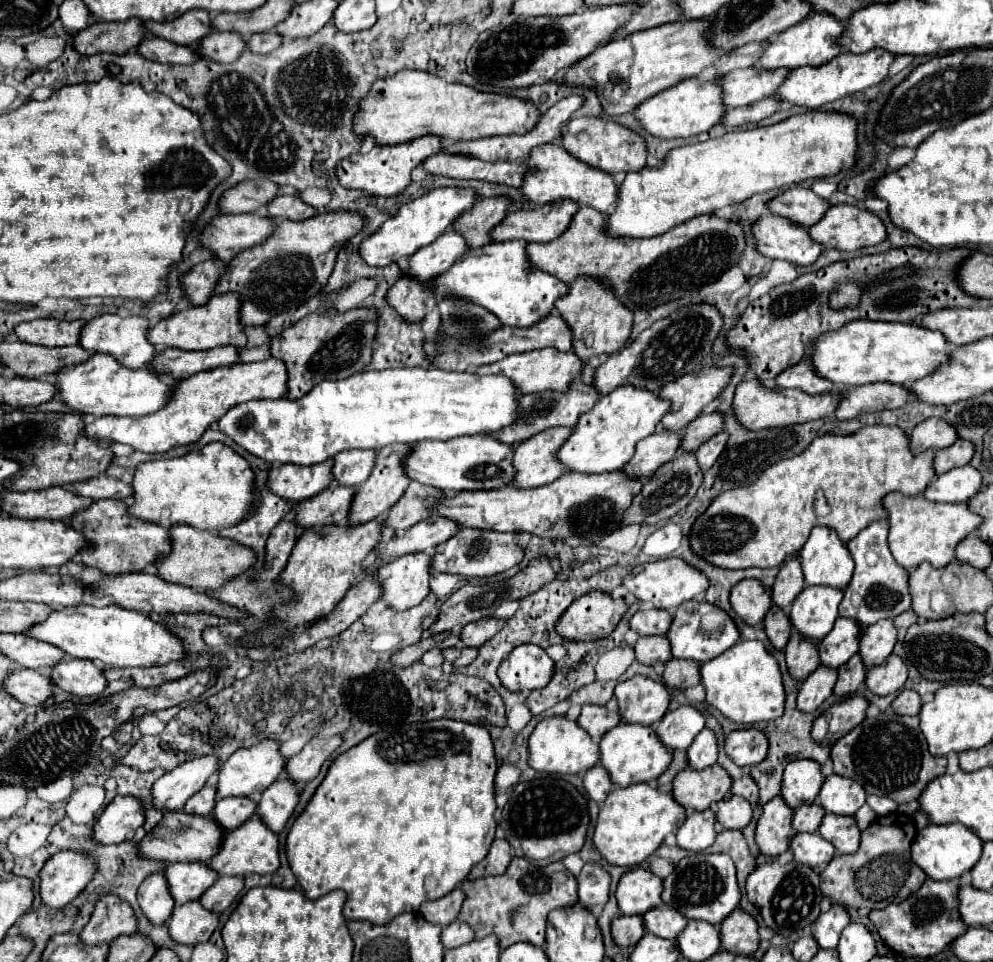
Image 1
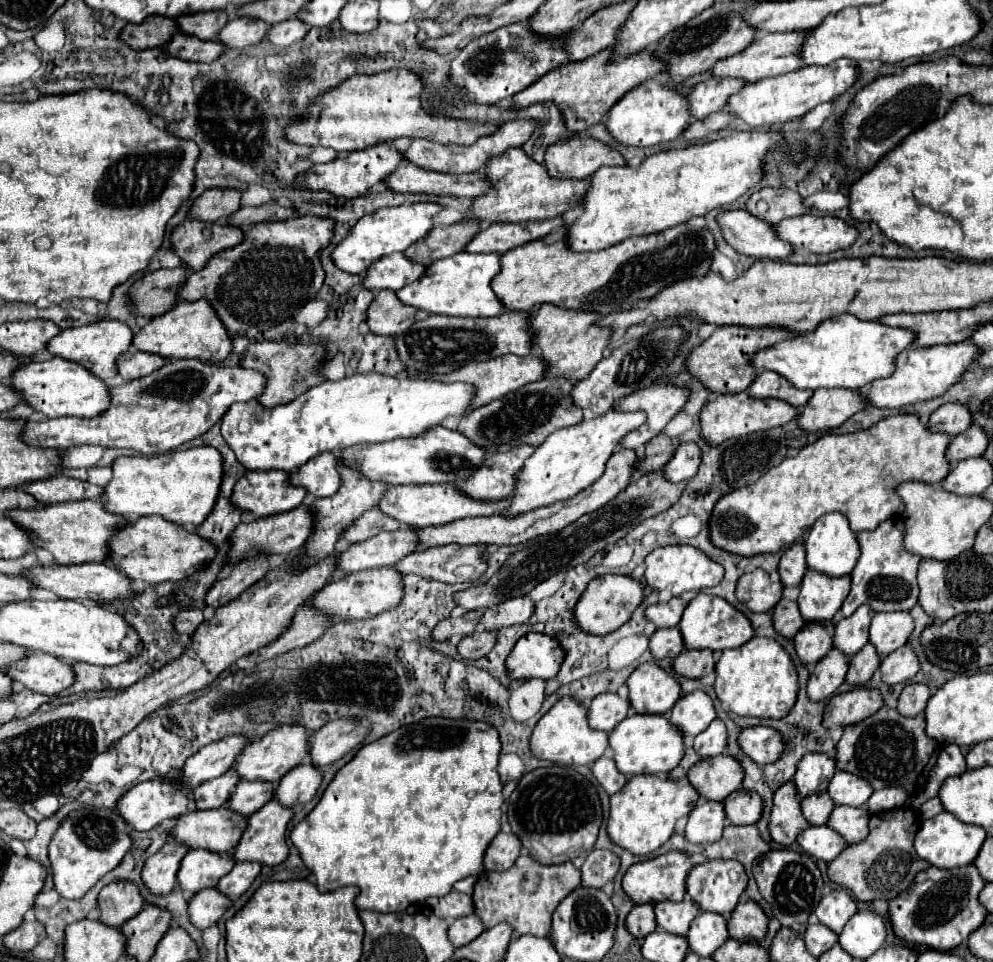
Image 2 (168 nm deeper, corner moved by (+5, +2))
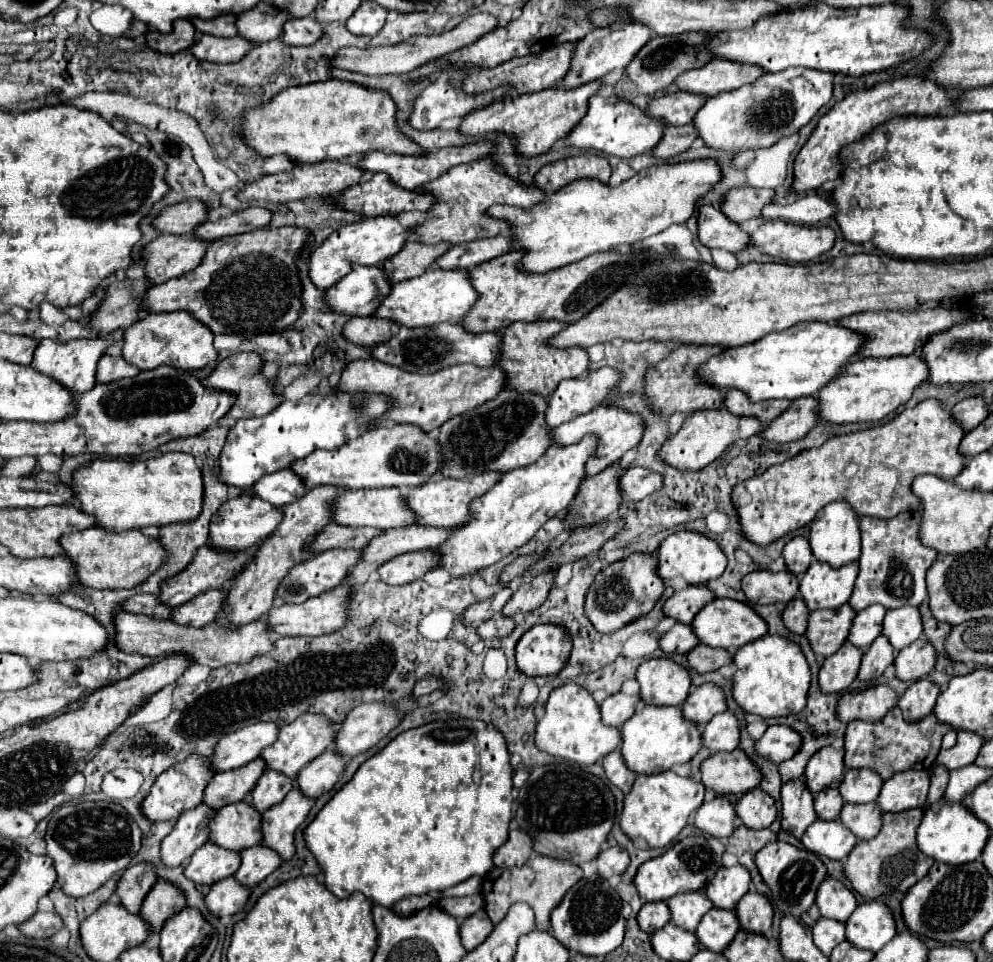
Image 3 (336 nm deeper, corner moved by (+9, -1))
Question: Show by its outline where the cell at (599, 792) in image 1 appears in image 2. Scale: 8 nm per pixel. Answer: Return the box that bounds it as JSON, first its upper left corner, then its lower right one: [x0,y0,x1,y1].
[592,757,628,795]

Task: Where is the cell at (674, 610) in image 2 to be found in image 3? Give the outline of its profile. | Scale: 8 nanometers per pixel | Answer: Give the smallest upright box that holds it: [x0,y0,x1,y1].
[664,586,714,624]

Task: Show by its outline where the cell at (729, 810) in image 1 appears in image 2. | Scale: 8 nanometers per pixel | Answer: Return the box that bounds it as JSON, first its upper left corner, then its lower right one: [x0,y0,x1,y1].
[724,789,764,825]

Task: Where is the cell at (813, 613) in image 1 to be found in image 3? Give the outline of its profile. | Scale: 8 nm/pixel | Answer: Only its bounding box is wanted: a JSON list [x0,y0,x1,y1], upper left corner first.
[800,560,858,610]

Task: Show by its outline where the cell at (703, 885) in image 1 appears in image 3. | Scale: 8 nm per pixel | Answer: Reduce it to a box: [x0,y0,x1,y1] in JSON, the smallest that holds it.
[704,866,750,910]

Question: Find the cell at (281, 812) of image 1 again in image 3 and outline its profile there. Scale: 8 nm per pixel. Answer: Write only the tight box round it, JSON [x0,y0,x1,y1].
[298,748,346,798]

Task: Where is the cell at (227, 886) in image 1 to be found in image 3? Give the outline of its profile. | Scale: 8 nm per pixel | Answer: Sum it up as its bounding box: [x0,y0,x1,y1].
[234,844,282,888]

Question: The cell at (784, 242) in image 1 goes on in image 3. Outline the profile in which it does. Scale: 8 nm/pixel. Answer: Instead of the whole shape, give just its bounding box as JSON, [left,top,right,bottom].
[698,206,750,252]

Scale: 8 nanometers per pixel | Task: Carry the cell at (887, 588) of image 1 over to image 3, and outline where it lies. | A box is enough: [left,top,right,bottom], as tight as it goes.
[848,512,938,612]

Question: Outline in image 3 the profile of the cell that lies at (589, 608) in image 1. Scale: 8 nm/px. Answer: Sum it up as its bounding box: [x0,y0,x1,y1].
[584,554,664,634]

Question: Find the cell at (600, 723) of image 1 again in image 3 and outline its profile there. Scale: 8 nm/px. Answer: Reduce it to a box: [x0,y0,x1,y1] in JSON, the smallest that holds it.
[600,692,640,728]

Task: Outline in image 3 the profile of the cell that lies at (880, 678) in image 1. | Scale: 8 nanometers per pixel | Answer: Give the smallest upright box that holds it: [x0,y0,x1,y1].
[894,640,936,680]

